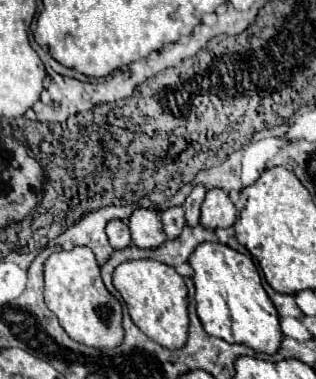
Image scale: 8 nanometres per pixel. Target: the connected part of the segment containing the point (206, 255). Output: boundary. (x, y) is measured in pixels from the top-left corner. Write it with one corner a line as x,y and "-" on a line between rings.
200,243
188,259
194,269
196,285
196,313
208,335
220,337
228,343
244,343
254,351
276,353
282,331
278,323
278,311
260,285
260,275
254,261
222,243

